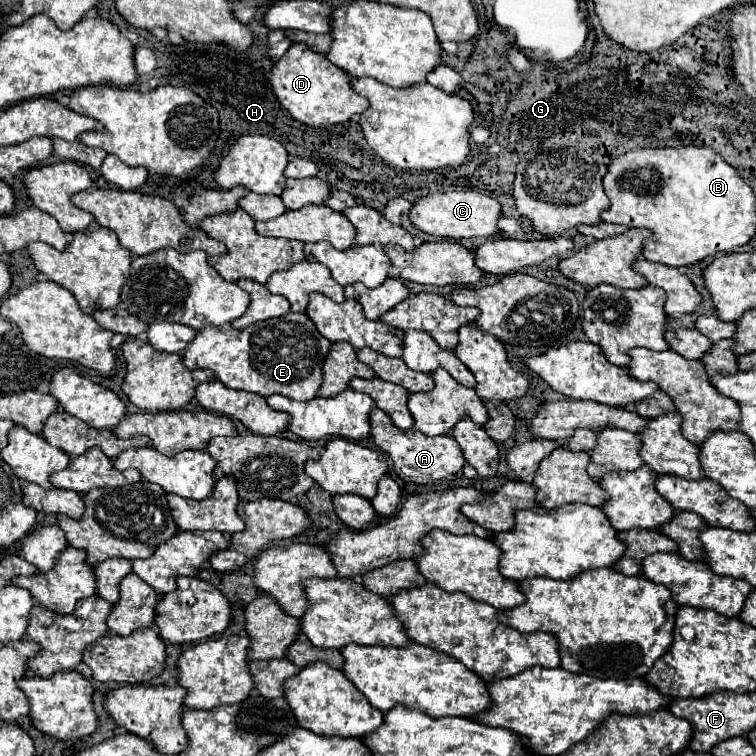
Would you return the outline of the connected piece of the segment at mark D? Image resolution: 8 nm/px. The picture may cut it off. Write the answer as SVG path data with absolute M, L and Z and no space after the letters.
M291 45L287 55L283 55L271 71L271 87L279 103L289 111L289 115L305 125L327 127L333 123L347 123L353 115L367 111L369 101L359 97L351 89L349 73L343 73L337 65L331 65L325 55L311 53L307 45Z

